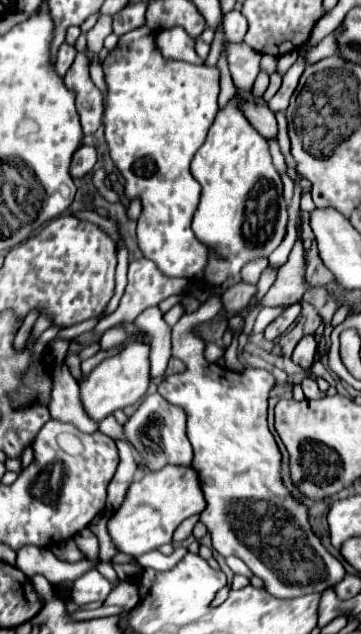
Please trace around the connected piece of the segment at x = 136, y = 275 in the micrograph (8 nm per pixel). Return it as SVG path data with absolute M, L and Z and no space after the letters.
M144 257L132 261L128 267L128 285L120 301L120 307L110 317L100 319L98 325L92 329L92 333L102 335L108 327L120 321L132 323L146 307L158 305L166 297L174 293L182 293L186 287L188 287L186 279L166 279L154 267L154 263Z

